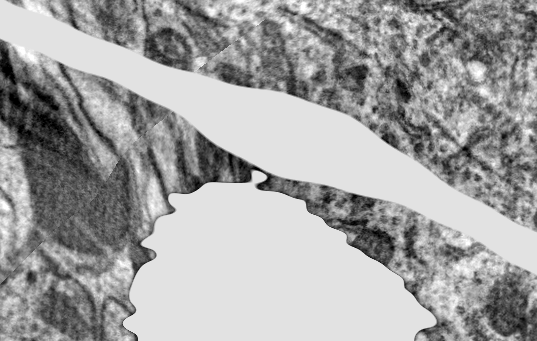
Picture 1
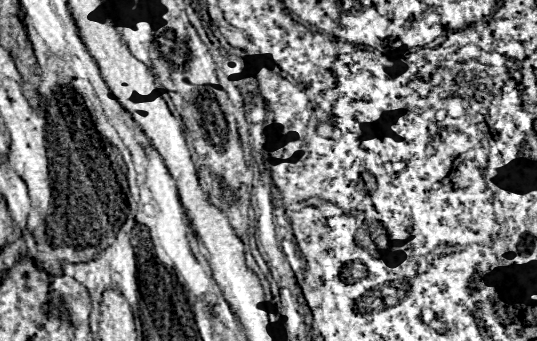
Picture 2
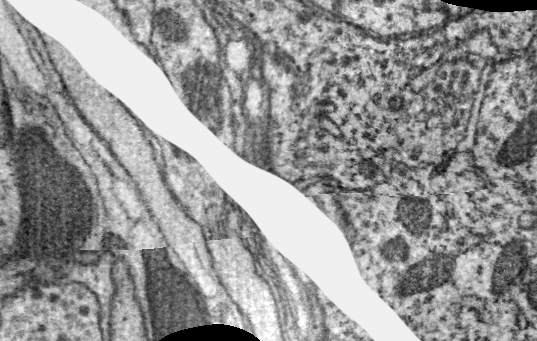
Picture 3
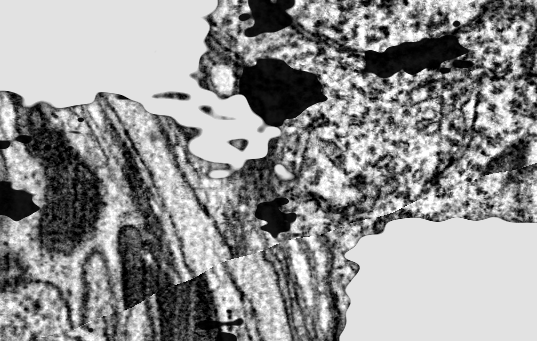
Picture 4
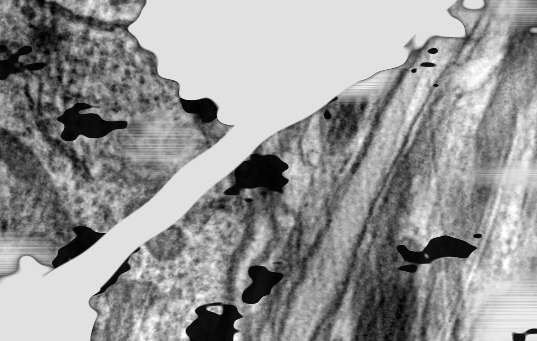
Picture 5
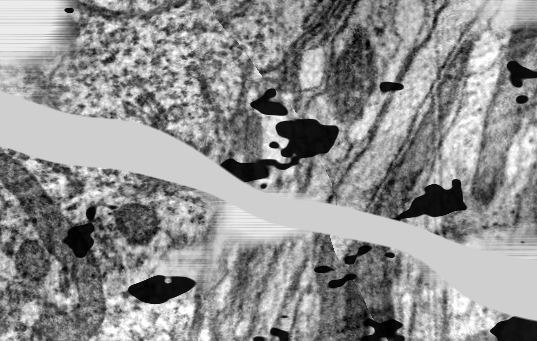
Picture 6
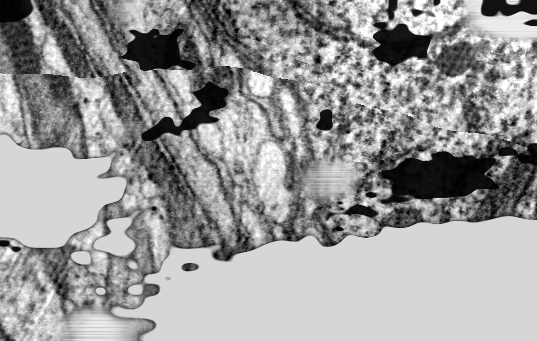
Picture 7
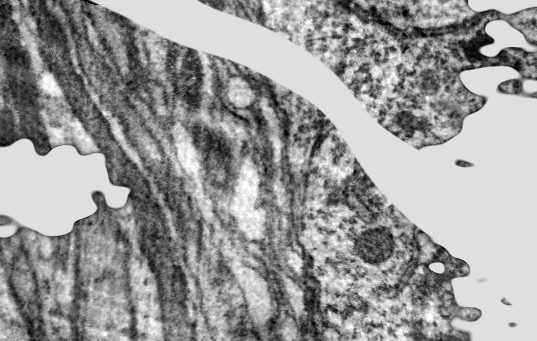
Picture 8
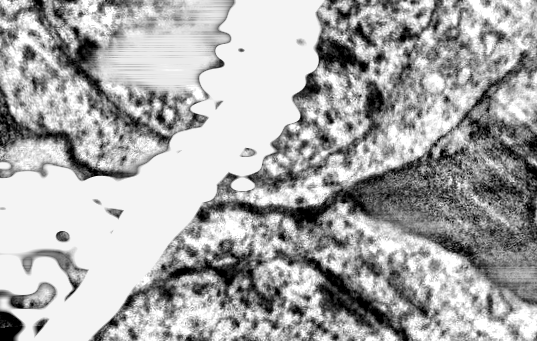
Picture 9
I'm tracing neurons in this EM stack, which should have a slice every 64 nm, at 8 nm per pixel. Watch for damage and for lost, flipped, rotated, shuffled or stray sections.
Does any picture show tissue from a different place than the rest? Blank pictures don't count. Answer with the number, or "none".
9

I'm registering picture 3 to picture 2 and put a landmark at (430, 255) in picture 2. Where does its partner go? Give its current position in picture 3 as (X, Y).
(464, 238)

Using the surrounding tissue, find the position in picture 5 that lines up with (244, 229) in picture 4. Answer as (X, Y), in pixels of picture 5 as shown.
(289, 238)

